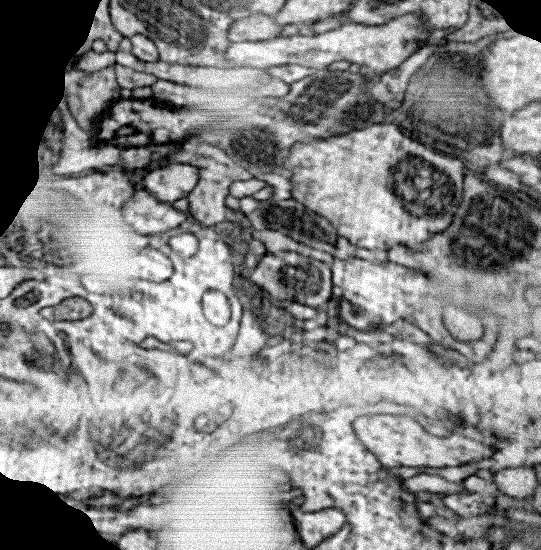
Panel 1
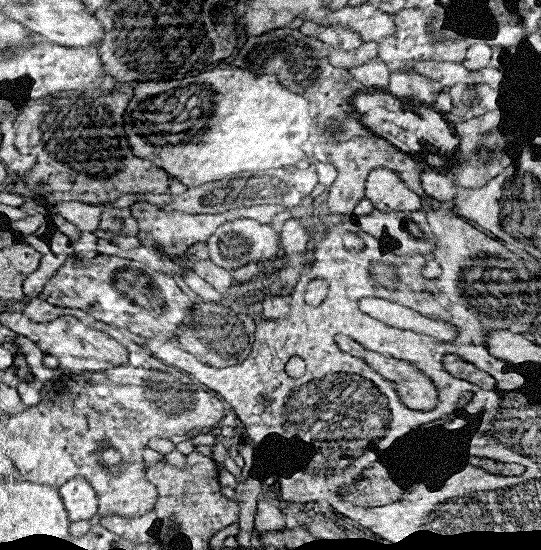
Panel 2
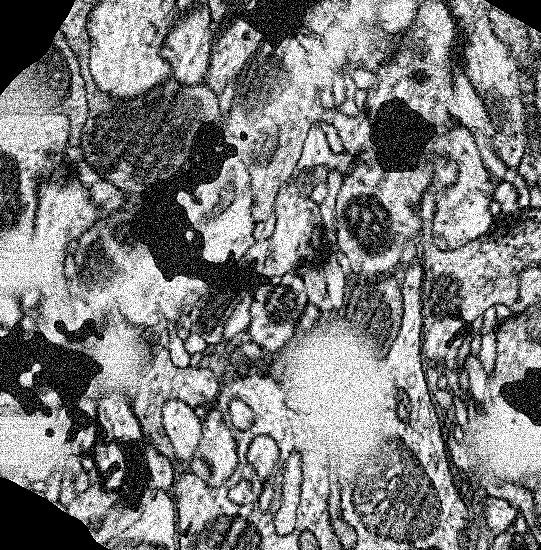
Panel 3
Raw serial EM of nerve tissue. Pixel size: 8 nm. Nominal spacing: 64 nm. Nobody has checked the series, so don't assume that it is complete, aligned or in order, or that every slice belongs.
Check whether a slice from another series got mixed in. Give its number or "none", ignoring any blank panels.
none

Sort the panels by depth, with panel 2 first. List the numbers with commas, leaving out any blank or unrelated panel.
2, 3, 1

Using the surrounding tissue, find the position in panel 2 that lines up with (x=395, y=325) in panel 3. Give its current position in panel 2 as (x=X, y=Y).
(x=219, y=363)

